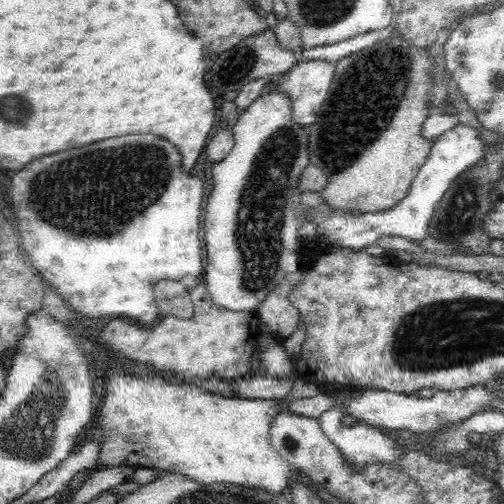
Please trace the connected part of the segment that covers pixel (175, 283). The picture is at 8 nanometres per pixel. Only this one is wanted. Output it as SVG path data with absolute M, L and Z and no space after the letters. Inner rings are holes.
M160 280L152 286L152 290L160 317L171 315L178 318L190 318L193 315L194 306L187 287L179 280Z

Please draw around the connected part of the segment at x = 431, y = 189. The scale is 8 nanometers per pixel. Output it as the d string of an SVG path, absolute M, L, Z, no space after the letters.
M456 124L441 134L432 143L427 159L424 161L418 176L414 178L408 196L388 212L362 213L356 218L350 213L345 214L343 210L337 210L330 216L326 212L314 212L311 220L318 224L322 230L325 243L321 244L326 248L353 248L360 250L370 245L375 245L381 236L400 236L402 238L421 244L428 238L430 218L439 205L439 201L444 197L446 191L450 189L453 181L460 177L460 174L470 170L472 166L484 160L485 154L490 149L497 149L497 142L487 142L481 138L481 134L469 125Z

